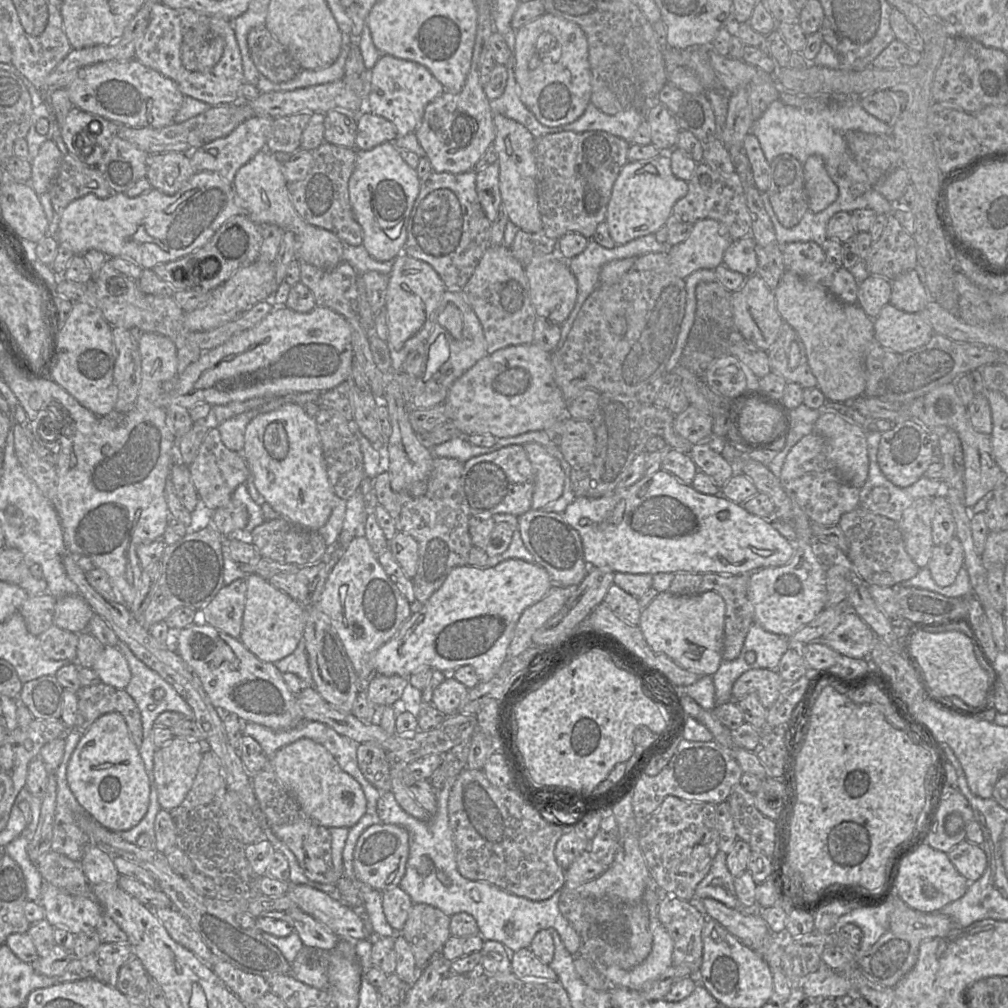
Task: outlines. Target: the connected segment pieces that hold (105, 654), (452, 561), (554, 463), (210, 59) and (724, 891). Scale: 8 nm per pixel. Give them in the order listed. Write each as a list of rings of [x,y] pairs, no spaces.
[[[105,646],[91,669],[100,682],[117,689],[125,689],[131,680],[128,662],[117,647]]]
[[[438,458],[428,478],[427,491],[422,496],[411,496],[394,491],[388,471],[372,479],[372,488],[378,505],[392,517],[398,532],[412,536],[418,543],[419,560],[412,578],[414,600],[425,602],[437,591],[452,569],[468,565],[473,548],[469,528],[471,517],[462,508],[458,484],[464,463],[455,458]]]
[[[529,442],[523,445],[536,475],[532,509],[541,509],[561,497],[565,473],[559,461],[542,445]]]
[[[198,22],[188,26],[189,33],[185,33],[182,43],[182,62],[190,71],[209,72],[220,61],[224,49],[225,38],[214,31],[209,22]]]
[[[718,851],[715,858],[713,859],[711,868],[705,878],[697,885],[694,898],[695,899],[705,899],[712,898],[723,903],[725,906],[732,909],[740,909],[741,904],[737,899],[735,888],[734,888],[734,877],[729,872],[726,865],[726,855],[731,851],[727,851],[726,853],[722,851]]]

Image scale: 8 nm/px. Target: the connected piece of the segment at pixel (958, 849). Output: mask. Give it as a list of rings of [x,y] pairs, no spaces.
[[[966,840],[953,847],[947,856],[956,870],[969,883],[977,881],[987,867],[987,857],[982,848]]]

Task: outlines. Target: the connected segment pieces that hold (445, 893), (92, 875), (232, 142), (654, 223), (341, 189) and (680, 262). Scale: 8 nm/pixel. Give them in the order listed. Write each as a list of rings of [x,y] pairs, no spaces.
[[[444,785],[436,790],[437,811],[427,821],[408,814],[389,791],[383,792],[378,799],[376,814],[381,822],[401,826],[409,834],[406,871],[399,887],[410,896],[413,903],[433,906],[448,916],[467,912],[475,918],[479,934],[484,940],[500,942],[511,952],[529,947],[540,930],[554,929],[565,948],[572,955],[576,955],[582,945],[582,939],[572,923],[559,910],[559,891],[547,899],[534,901],[506,892],[486,881],[468,879],[458,871],[448,817],[450,789],[451,785]]]
[[[92,843],[85,846],[81,867],[91,886],[117,884],[120,877],[114,859]]]
[[[268,116],[252,117],[237,126],[229,135],[216,139],[188,153],[195,171],[218,173],[224,180],[232,183],[234,173],[251,160],[258,152],[267,148],[273,118]]]
[[[668,152],[655,158],[629,161],[621,169],[611,192],[605,223],[617,245],[626,244],[636,238],[654,234],[665,226],[673,213],[675,203],[688,192],[688,182],[677,178],[671,170]]]
[[[324,142],[312,151],[312,155],[313,163],[307,176],[299,181],[288,182],[288,193],[296,212],[309,224],[333,232],[345,243],[363,245],[363,230],[355,218],[349,198],[349,178],[355,168],[357,149]]]
[[[699,220],[692,227],[689,237],[678,245],[671,247],[668,252],[671,270],[683,280],[698,270],[714,270],[722,265],[724,253],[733,241],[726,226],[716,220]]]

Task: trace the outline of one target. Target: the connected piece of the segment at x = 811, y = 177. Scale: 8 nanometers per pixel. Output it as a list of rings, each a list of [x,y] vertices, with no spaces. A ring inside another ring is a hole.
[[[812,155],[805,160],[805,191],[808,200],[808,209],[818,213],[831,205],[838,196],[838,188],[825,170],[820,156]]]

